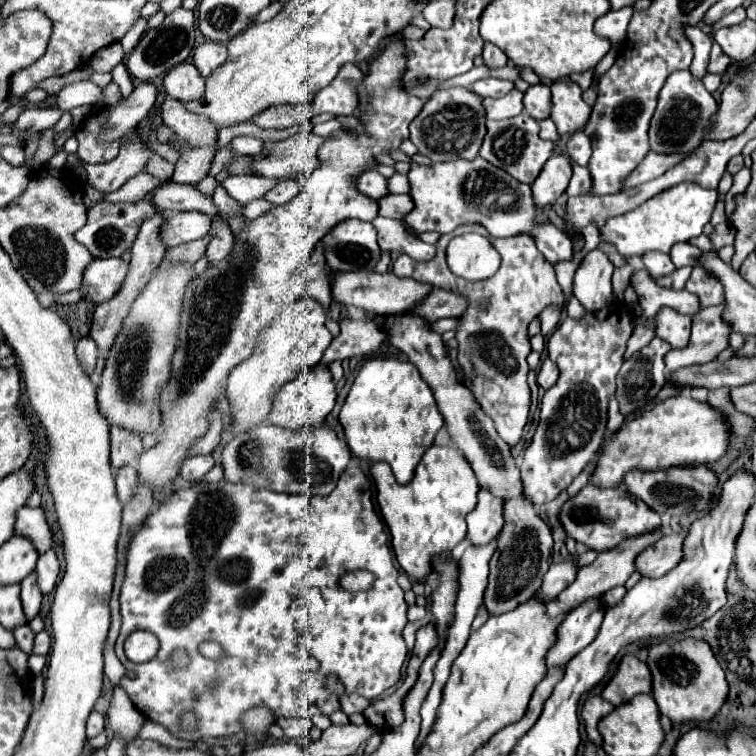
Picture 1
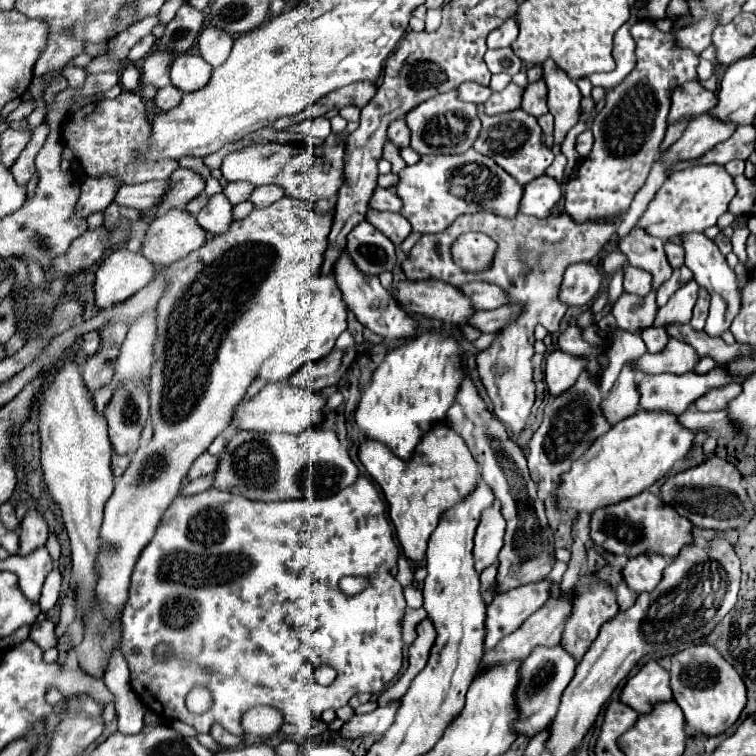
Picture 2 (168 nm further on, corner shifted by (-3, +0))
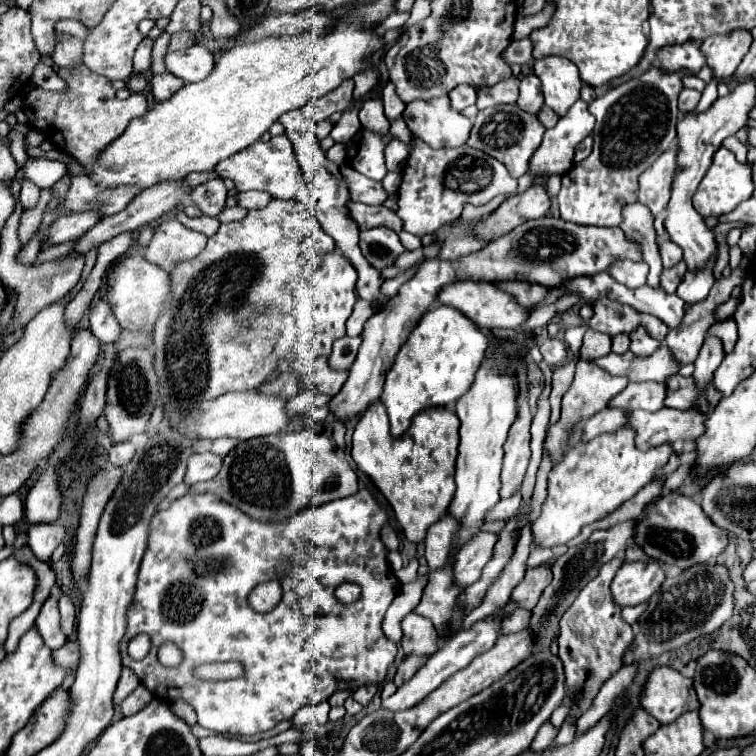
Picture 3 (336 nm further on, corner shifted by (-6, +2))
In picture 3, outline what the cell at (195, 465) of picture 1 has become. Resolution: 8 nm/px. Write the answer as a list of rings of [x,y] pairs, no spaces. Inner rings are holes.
[[[205,451],[205,453],[197,453],[189,459],[187,463],[187,473],[185,473],[185,483],[189,485],[195,485],[199,481],[209,481],[213,479],[219,469],[221,469],[221,457],[211,453],[211,451]]]

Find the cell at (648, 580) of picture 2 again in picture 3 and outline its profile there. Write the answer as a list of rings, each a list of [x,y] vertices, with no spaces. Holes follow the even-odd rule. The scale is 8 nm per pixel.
[[[631,561],[623,563],[617,571],[611,583],[611,591],[621,607],[639,605],[649,601],[649,597],[661,587],[663,581],[665,573],[657,561]]]

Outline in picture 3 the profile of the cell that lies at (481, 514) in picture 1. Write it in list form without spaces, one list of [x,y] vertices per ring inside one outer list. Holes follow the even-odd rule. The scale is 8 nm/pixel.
[[[481,531],[477,533],[475,539],[471,539],[455,557],[455,579],[459,581],[459,585],[469,587],[473,585],[479,577],[483,567],[491,561],[493,557],[493,549],[495,543],[499,541],[497,533],[489,533],[489,531]]]

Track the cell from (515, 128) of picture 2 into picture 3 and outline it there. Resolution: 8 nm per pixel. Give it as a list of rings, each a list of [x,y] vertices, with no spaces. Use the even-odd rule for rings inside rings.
[[[517,103],[497,105],[497,107],[479,111],[467,145],[495,157],[497,161],[507,165],[511,177],[519,179],[521,175],[527,173],[527,161],[531,161],[531,153],[535,153],[535,149],[539,147],[543,133],[545,133],[545,127],[537,119],[537,115],[525,113],[523,109],[519,109]]]

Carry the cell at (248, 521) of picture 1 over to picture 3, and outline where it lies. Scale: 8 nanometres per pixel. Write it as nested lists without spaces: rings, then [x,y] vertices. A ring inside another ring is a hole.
[[[361,487],[351,497],[301,509],[291,519],[279,523],[247,517],[247,513],[235,509],[235,505],[227,505],[227,501],[209,493],[187,493],[175,499],[151,519],[149,545],[141,561],[137,591],[127,613],[127,633],[121,641],[123,665],[139,677],[155,699],[165,703],[183,699],[197,711],[201,727],[231,735],[269,731],[277,723],[289,721],[303,705],[327,701],[339,689],[335,677],[345,681],[351,691],[359,689],[359,685],[379,685],[399,649],[381,629],[385,611],[399,589],[397,577],[393,587],[393,573],[387,563],[389,549],[381,541],[381,529],[387,525],[387,519],[385,509],[367,487]],[[299,539],[315,543],[315,549],[299,553]],[[283,563],[287,563],[289,569],[277,575],[277,567]],[[273,579],[279,579],[283,587],[279,605],[269,613],[253,611],[247,605],[247,595],[259,583]],[[345,581],[361,587],[361,597],[349,605],[335,599],[335,589]],[[139,633],[151,637],[151,651],[145,659],[135,661],[127,655],[127,643]],[[165,641],[173,641],[181,647],[185,669],[165,669],[159,665],[157,653]],[[213,661],[237,661],[243,665],[245,673],[229,681],[199,681],[193,677],[193,667]]]

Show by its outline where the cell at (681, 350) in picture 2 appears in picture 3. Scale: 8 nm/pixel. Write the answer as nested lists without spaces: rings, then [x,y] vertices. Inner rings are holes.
[[[661,345],[651,357],[635,357],[635,353],[627,351],[623,355],[609,353],[595,361],[599,367],[603,367],[611,375],[625,377],[629,381],[667,381],[667,377],[677,375],[681,365],[675,365],[671,361],[671,353],[667,353],[667,347]]]

